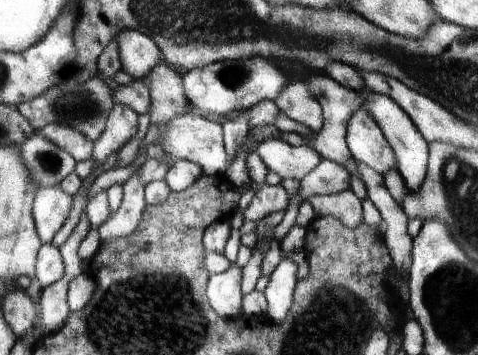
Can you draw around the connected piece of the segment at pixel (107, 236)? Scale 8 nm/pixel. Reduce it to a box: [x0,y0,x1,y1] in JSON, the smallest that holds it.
[98,167,147,243]

